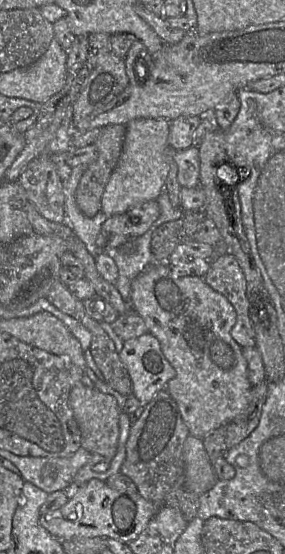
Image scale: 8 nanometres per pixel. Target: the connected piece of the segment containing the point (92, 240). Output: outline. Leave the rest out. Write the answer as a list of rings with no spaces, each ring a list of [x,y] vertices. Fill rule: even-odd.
[[[80,164],[72,167],[69,179],[63,182],[64,209],[66,223],[85,244],[89,253],[96,257],[104,252],[98,246],[97,238],[103,223],[108,219],[108,215],[100,210],[94,217],[87,217],[79,210],[75,201],[76,188],[88,165]]]

